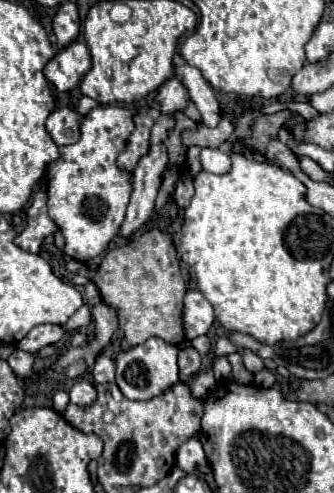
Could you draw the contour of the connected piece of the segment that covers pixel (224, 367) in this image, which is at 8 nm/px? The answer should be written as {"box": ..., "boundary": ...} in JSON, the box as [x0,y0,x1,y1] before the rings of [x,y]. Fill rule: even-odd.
{"box":[215,356,231,380],"boundary":[[[225,356],[215,360],[215,378],[217,378],[217,380],[227,380],[227,378],[231,378],[231,364],[227,362]]]}

